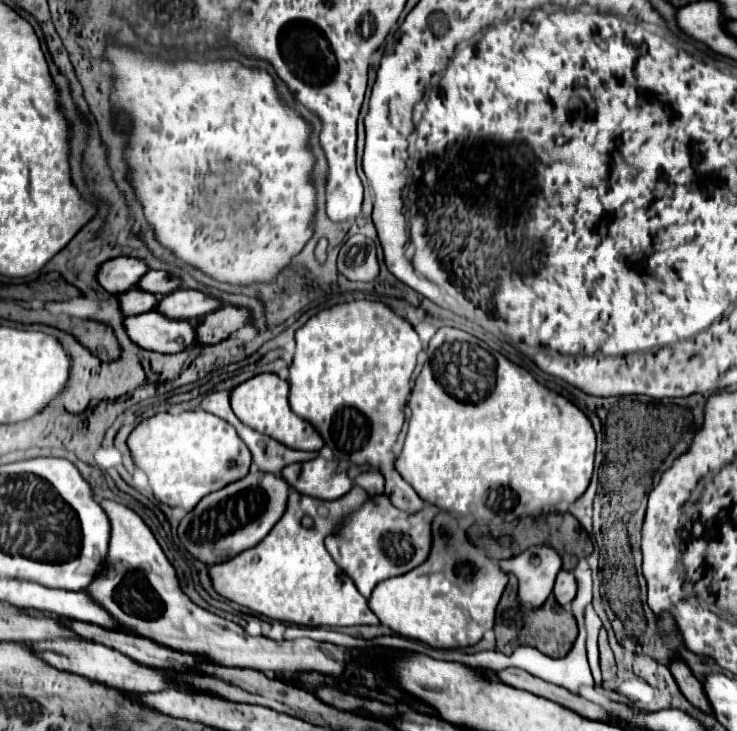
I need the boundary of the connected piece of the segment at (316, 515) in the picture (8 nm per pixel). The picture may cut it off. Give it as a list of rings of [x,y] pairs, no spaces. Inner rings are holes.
[[[357,485],[353,491],[349,491],[347,497],[341,497],[339,501],[323,501],[291,491],[285,515],[259,545],[209,567],[215,591],[259,615],[295,625],[379,625],[377,615],[369,609],[367,599],[357,591],[355,583],[347,575],[339,575],[341,569],[327,553],[323,543],[325,535],[333,533],[343,515],[349,515],[353,509],[365,503],[365,499],[369,499],[369,495]],[[305,515],[313,519],[311,529],[301,525]]]

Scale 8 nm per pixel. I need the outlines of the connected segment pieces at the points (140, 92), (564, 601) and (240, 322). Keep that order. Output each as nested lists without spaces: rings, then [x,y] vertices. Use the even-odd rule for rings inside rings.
[[[113,47],[107,51],[107,57],[113,61],[115,65],[115,93],[111,95],[115,107],[125,109],[131,119],[133,119],[133,137],[131,137],[131,145],[125,151],[125,159],[131,165],[131,179],[137,191],[139,201],[143,203],[145,209],[145,217],[147,221],[153,223],[155,227],[155,235],[157,239],[169,247],[179,259],[183,259],[189,265],[199,267],[201,271],[205,271],[207,275],[219,279],[220,282],[231,285],[249,285],[253,281],[271,281],[289,261],[293,255],[297,255],[303,245],[309,241],[309,237],[313,235],[311,231],[311,223],[313,223],[313,215],[315,215],[315,189],[309,185],[309,173],[313,169],[313,155],[307,149],[307,139],[309,139],[309,125],[297,115],[293,113],[289,107],[285,107],[279,101],[279,95],[275,91],[275,83],[271,79],[271,75],[267,75],[265,71],[257,71],[257,69],[247,69],[239,63],[221,63],[221,61],[209,61],[209,63],[200,63],[191,59],[177,59],[169,61],[167,59],[151,59],[141,55],[135,49],[125,49],[125,47]],[[203,187],[213,195],[213,199],[209,199],[207,195],[201,197],[201,203],[197,209],[197,197],[201,195]]]
[[[565,569],[559,571],[553,593],[555,593],[557,601],[563,607],[567,607],[575,599],[575,595],[577,595],[577,579],[575,579],[575,575],[571,571],[565,571]]]
[[[225,305],[211,315],[205,315],[203,323],[197,325],[197,341],[203,345],[215,345],[227,339],[237,329],[251,323],[251,311],[245,307]]]

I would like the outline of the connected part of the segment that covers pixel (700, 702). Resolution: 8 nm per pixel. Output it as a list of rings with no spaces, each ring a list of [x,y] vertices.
[[[673,659],[669,663],[669,671],[673,673],[681,693],[695,705],[695,707],[701,707],[703,711],[709,711],[711,713],[711,707],[705,699],[705,693],[703,693],[703,687],[701,683],[697,681],[697,677],[691,673],[691,669],[687,667],[687,663],[683,659]]]

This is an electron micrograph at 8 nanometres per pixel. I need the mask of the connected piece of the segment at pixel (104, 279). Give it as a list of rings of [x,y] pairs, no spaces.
[[[117,257],[101,265],[97,279],[109,293],[119,295],[137,287],[145,271],[149,271],[145,261],[137,257]]]

